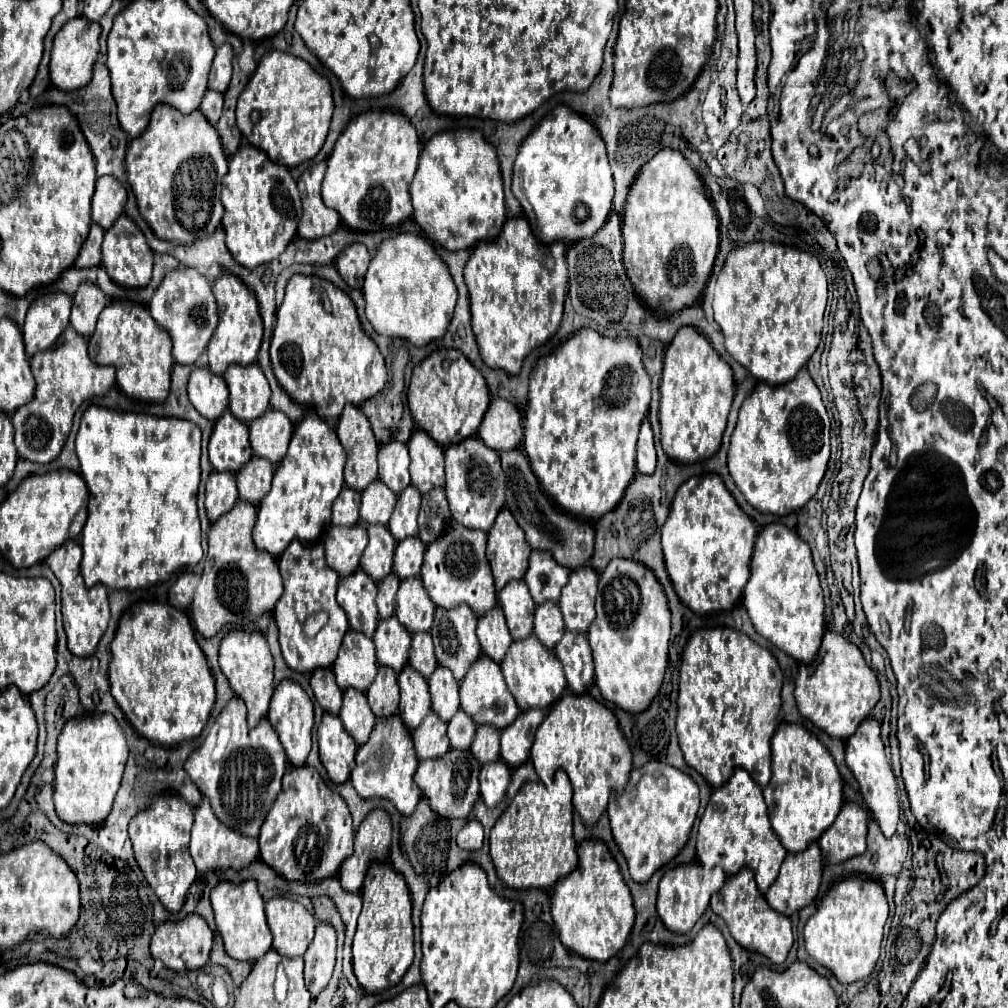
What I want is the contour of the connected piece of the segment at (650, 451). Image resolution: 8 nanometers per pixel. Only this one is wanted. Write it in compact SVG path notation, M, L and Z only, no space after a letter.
M649 418L643 420L637 440L637 470L643 474L651 474L655 470L655 448L653 448L653 430Z

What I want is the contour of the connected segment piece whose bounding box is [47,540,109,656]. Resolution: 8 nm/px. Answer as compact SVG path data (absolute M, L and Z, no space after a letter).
M69 540L61 544L53 554L47 558L49 568L61 582L61 612L63 612L63 626L67 632L69 650L75 656L91 656L95 652L95 646L109 624L109 602L107 602L107 588L103 584L95 584L93 588L87 588L83 584L83 578L79 574L79 562L81 562L81 546L77 540Z

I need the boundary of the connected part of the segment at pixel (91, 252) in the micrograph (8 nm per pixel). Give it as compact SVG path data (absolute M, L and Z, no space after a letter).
M93 224L89 228L89 236L75 260L75 266L79 268L91 268L101 264L101 242L103 242L103 228Z

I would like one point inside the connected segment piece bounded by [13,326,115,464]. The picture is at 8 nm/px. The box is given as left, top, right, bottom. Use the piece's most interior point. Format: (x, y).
(65, 375)

